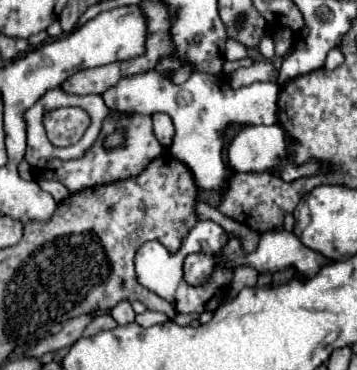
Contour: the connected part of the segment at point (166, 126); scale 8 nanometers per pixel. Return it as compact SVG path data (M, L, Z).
M155 113L155 115L153 115L153 133L155 133L157 141L159 141L163 147L169 147L171 141L173 141L173 135L175 135L171 117L167 117L167 115L163 115L163 113Z

